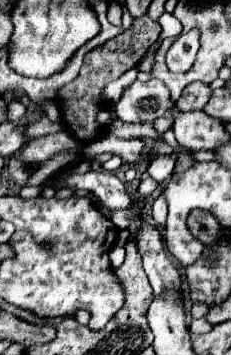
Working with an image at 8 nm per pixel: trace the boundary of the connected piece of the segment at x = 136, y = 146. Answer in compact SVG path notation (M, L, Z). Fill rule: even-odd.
M105 135L99 141L95 141L93 145L85 145L85 151L89 151L89 155L99 155L99 153L111 153L121 157L123 165L133 165L139 161L141 153L143 153L143 139L119 139L113 135Z

